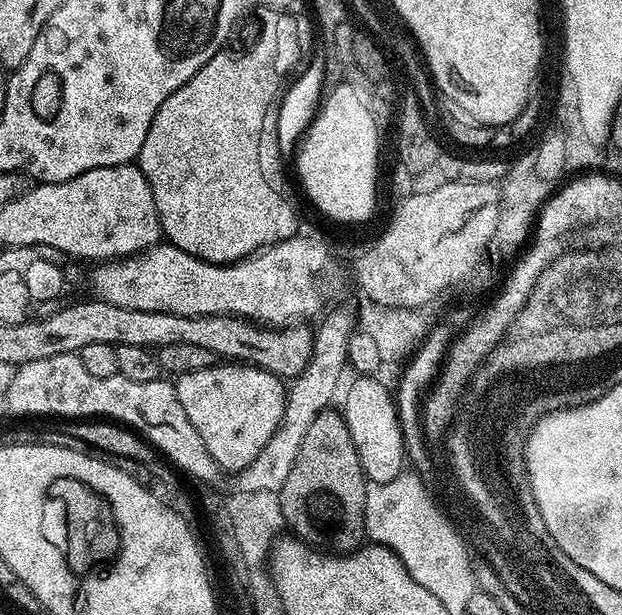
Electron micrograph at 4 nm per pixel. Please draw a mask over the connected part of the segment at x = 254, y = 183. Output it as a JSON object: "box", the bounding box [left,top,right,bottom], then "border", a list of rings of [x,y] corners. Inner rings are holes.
{"box":[138,51,297,265],"border":[[[221,51],[158,107],[158,115],[154,115],[150,131],[146,131],[146,143],[142,143],[138,164],[142,175],[146,175],[146,183],[150,183],[160,231],[167,244],[203,261],[230,265],[267,245],[297,236],[297,210],[290,203],[280,201],[280,197],[264,185],[264,177],[260,177],[260,169],[256,169],[256,133],[262,128],[264,105],[268,105],[268,97],[276,93],[276,77],[280,77],[280,73],[276,73],[276,65],[272,65],[270,51],[262,51],[256,57],[248,57],[244,52],[231,57],[228,51]]]}

